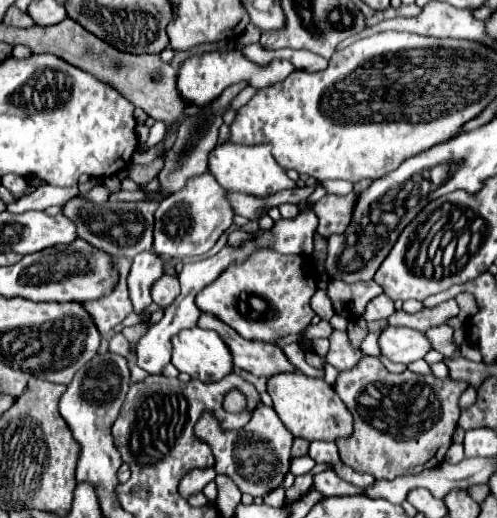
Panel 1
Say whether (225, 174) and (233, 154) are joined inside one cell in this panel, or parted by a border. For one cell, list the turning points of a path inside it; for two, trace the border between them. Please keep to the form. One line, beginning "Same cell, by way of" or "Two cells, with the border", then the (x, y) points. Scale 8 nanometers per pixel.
Same cell, by way of (223, 172)

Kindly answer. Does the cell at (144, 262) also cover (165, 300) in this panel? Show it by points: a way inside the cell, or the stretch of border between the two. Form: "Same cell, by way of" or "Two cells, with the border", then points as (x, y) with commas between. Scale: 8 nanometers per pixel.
Two cells, with the border (152, 302), (151, 289), (153, 288), (153, 285), (164, 274), (166, 274)

